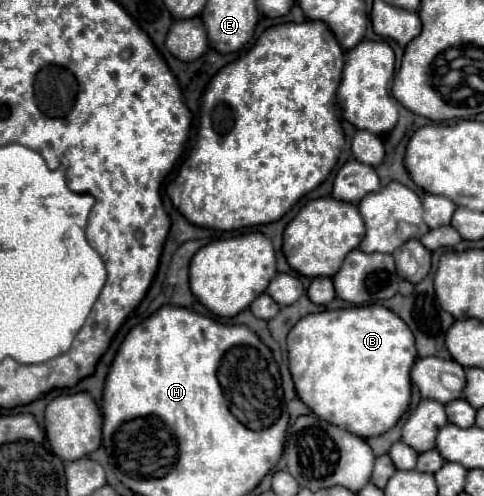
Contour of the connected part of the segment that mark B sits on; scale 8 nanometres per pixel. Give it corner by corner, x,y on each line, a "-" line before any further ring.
368,304
308,314
288,334
288,362
298,398
320,418
362,438
390,430
410,404
414,334
392,310

